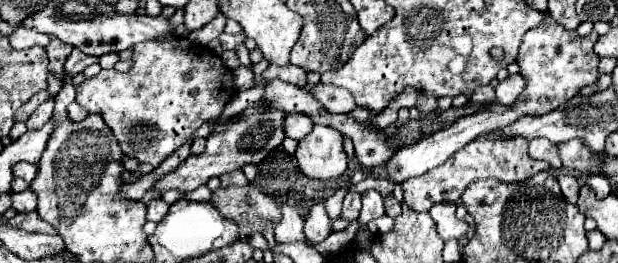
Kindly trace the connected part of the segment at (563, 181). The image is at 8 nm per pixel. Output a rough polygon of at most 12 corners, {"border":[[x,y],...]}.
{"border":[[558,175],[566,201],[576,203],[578,179],[572,175]]}

